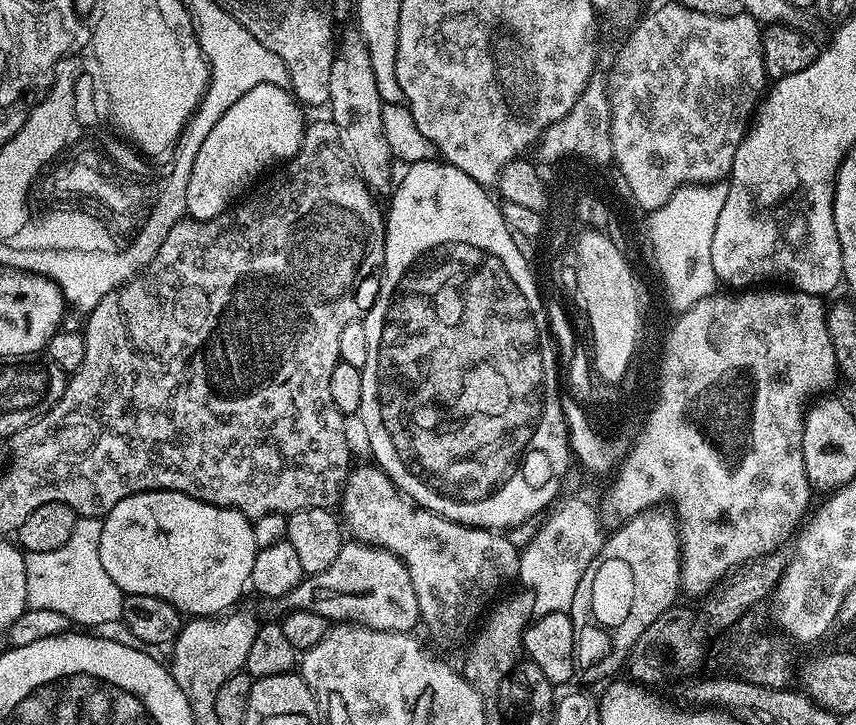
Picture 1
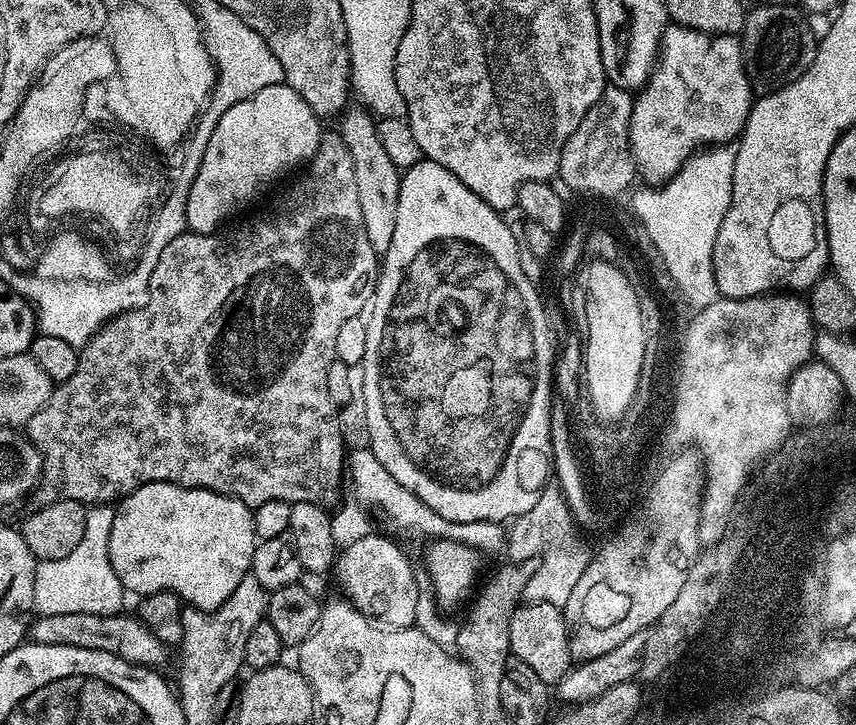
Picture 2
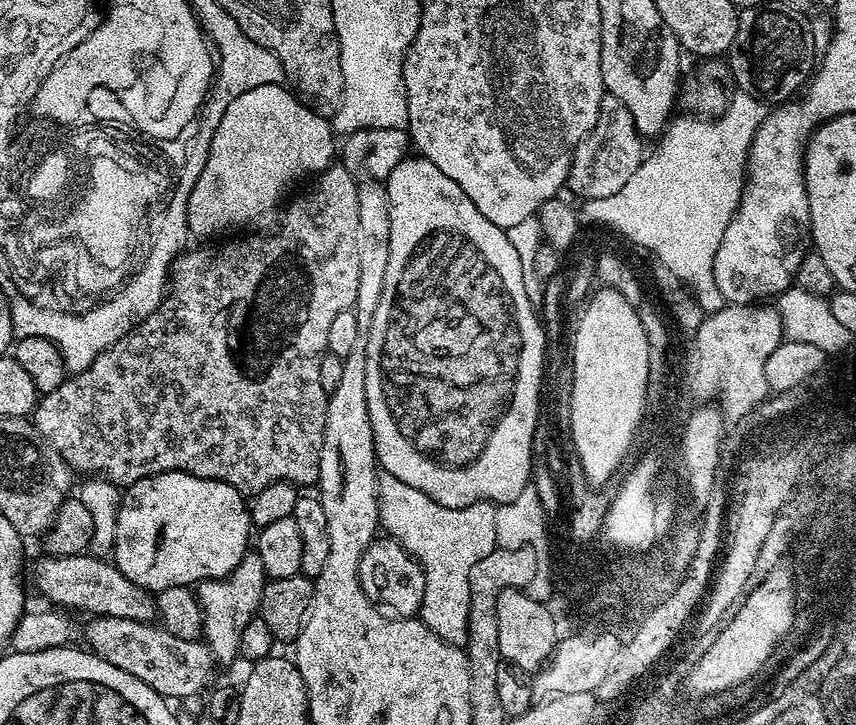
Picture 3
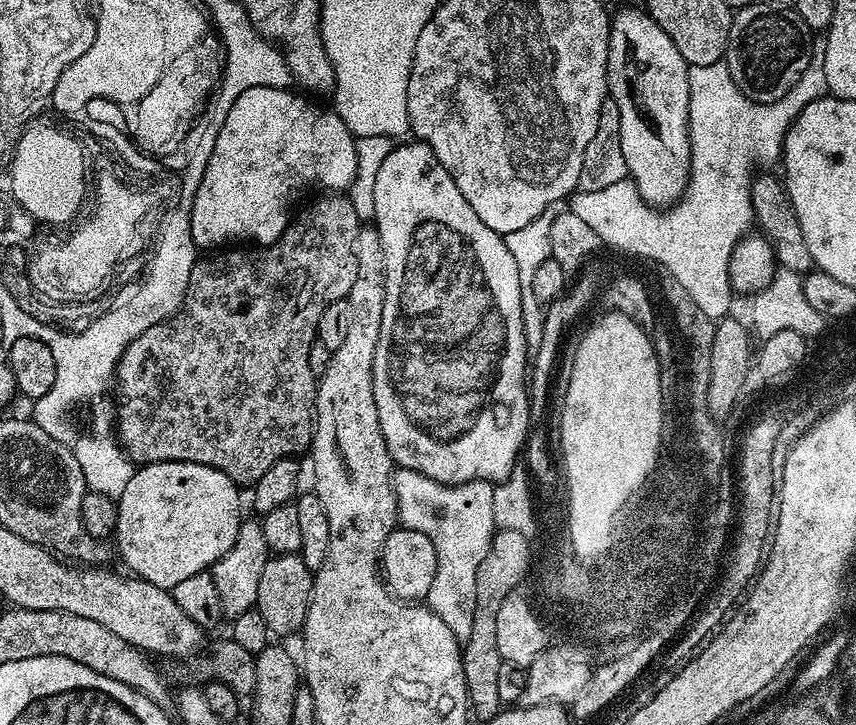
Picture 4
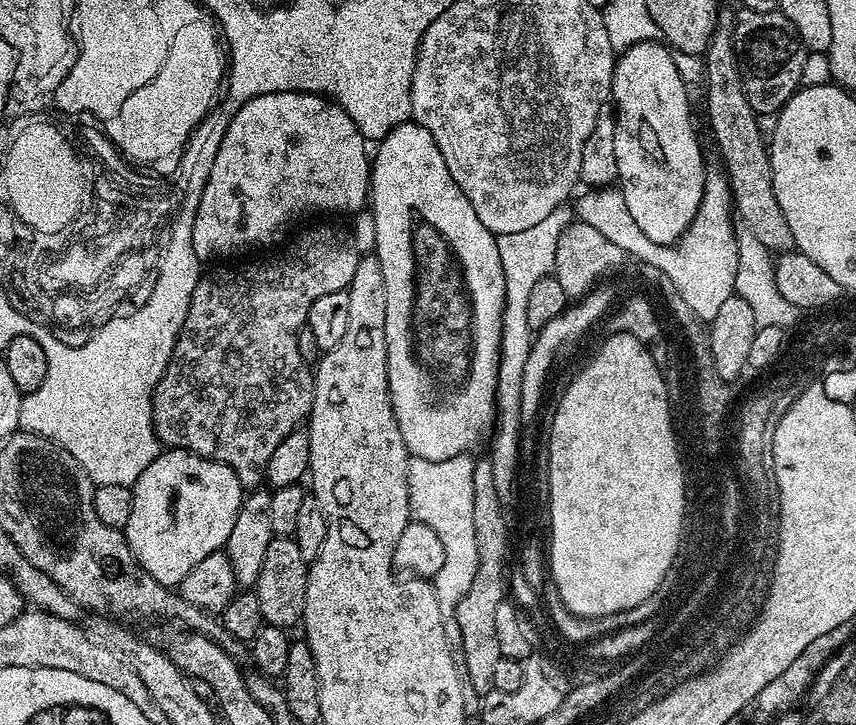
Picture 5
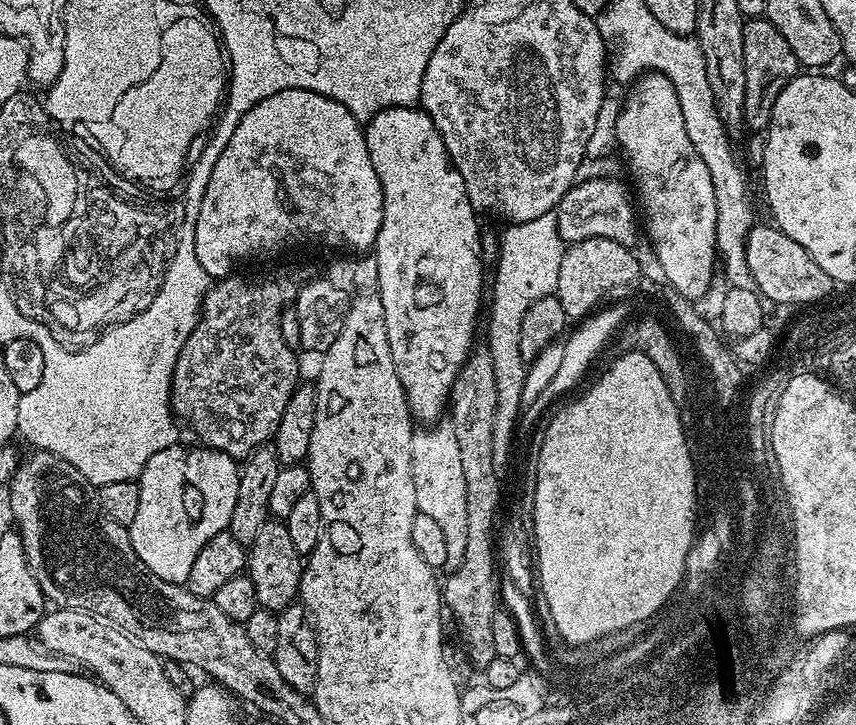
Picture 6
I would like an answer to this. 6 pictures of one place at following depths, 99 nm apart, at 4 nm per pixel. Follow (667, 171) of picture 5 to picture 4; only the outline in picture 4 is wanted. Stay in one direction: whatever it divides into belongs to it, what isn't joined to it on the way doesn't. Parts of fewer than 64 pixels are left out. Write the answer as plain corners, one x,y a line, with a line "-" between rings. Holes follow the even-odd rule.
624,8
610,20
608,96
618,106
622,155
628,176
647,204
664,210
684,195
690,174
690,65
678,54
678,46
670,42
670,34
647,11
637,8

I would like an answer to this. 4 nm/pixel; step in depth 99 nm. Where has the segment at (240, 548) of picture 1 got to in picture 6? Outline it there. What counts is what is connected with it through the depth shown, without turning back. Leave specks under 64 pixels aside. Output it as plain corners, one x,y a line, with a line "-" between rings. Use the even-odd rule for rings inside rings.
180,447
158,450
158,454
154,454
154,458
146,462
138,477
138,514
134,522
130,522
126,527
130,542
134,546
134,554
142,558
142,562
151,572
158,574
158,578
166,582
187,585
190,566
194,566
198,550
202,550
202,546
206,546
206,542
210,542
214,534
225,531
234,514
234,502
238,502
240,468
231,456
213,448

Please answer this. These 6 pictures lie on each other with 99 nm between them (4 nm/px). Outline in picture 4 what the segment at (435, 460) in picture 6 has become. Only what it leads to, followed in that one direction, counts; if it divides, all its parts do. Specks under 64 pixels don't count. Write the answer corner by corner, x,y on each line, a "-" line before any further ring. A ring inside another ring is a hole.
396,468
392,474
392,485
399,523
410,530
418,530
418,534
426,534
426,538
430,538
430,542
434,544
438,566
435,567
433,585
425,596
427,607
438,614
438,618
446,623
456,640
463,644
469,640
474,624
477,568
489,553
497,529
493,483
487,480
471,480
462,484
444,484
434,482
434,478
426,478
426,474
418,474
409,468

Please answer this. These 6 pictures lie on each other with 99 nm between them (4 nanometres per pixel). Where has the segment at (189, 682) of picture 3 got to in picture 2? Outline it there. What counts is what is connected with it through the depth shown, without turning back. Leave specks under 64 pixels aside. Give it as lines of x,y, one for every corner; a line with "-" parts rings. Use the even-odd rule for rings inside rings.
50,614
37,615
30,625
30,640
34,644
46,646
82,646
86,650
102,650
106,654
120,656
131,664
140,664
143,668
163,669
168,660
169,645
162,643
145,626
139,615
103,616
102,614

